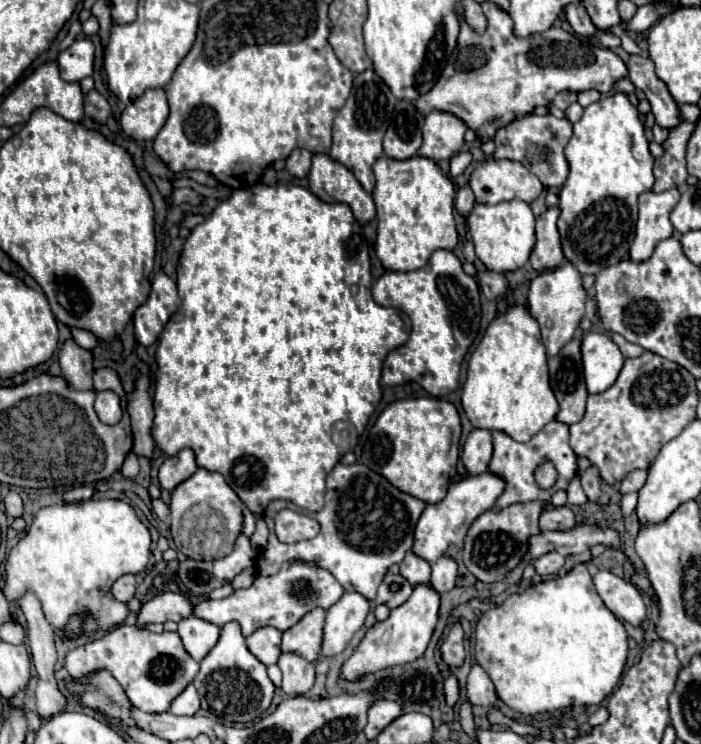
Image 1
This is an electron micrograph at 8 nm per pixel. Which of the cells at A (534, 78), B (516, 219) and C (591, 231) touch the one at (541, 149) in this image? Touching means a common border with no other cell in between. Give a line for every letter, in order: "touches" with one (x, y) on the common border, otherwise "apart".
A: touches (509, 122)
B: apart
C: touches (566, 158)

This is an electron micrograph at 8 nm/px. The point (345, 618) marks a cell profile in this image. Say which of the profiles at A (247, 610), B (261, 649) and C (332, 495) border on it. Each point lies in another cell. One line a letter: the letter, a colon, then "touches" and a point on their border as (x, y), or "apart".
A: touches (337, 601)
B: apart
C: touches (359, 592)

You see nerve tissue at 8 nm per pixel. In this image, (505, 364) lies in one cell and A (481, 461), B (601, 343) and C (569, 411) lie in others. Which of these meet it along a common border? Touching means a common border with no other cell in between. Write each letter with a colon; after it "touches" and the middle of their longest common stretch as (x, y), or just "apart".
A: touches (484, 428)
B: apart
C: touches (551, 387)

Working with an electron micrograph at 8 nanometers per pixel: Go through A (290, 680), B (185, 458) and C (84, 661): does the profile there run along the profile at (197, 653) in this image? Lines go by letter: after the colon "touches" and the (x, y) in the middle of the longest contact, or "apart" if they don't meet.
A: apart
B: apart
C: touches (185, 648)

